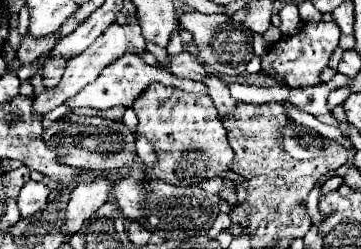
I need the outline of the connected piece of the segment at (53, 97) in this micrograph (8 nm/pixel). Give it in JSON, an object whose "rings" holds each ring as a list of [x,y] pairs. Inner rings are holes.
{"rings":[[[115,22],[87,48],[83,50],[79,56],[73,56],[69,62],[67,62],[67,68],[65,68],[65,74],[63,74],[63,82],[57,86],[57,88],[51,88],[51,90],[45,90],[41,92],[35,100],[33,100],[33,112],[35,116],[43,118],[47,112],[51,112],[53,108],[65,104],[65,100],[73,98],[83,86],[87,86],[89,82],[93,82],[101,70],[105,66],[109,66],[113,60],[121,58],[125,52],[129,50],[139,50],[143,52],[145,50],[145,38],[141,36],[141,30],[139,30],[139,22],[129,22],[127,26],[115,26]]]}

